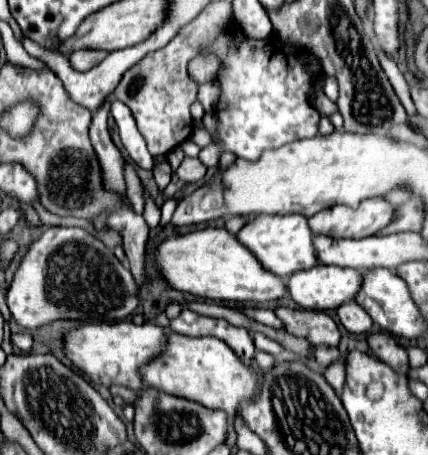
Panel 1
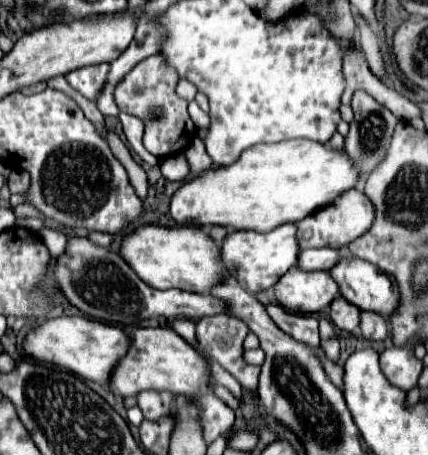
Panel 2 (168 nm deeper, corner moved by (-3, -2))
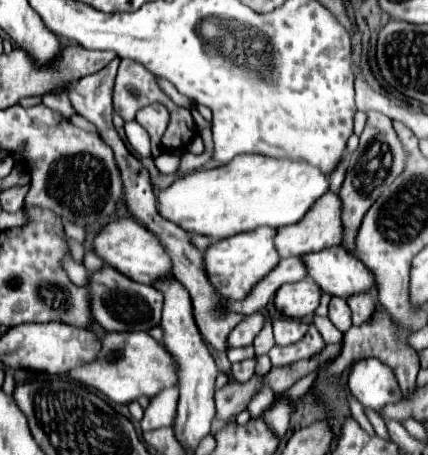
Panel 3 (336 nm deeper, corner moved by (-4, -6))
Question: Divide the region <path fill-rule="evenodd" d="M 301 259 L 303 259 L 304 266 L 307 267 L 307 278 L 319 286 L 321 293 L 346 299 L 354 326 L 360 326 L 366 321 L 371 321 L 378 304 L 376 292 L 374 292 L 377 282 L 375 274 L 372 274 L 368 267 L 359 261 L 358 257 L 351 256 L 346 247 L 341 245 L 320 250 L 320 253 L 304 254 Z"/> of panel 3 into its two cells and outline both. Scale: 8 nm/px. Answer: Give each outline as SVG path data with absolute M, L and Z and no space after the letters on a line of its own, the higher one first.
M343 245L320 250L320 253L304 254L301 259L303 259L304 266L307 267L307 278L319 286L321 293L348 299L356 293L374 292L377 287L375 274L372 274L358 257L351 256Z
M376 292L356 293L346 299L346 303L350 307L351 320L354 326L360 326L366 321L371 321L378 304Z

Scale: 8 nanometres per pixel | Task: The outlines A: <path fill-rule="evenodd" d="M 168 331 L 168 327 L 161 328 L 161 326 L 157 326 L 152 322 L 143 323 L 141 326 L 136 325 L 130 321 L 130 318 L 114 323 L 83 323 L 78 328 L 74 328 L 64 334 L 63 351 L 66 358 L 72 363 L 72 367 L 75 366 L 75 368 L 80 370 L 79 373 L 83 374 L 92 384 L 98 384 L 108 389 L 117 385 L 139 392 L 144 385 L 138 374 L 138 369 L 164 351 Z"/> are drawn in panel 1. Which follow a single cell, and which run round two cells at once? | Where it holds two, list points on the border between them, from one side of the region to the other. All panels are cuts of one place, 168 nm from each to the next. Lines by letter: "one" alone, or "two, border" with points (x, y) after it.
A: one

